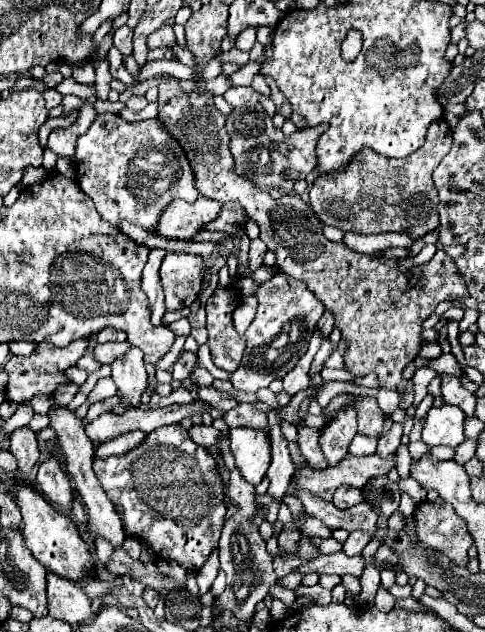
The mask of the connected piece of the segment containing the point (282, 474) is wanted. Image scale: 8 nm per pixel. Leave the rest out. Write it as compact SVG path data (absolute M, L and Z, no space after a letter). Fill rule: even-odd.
M270 412L268 414L268 428L270 428L270 438L272 438L272 462L270 462L266 476L270 480L268 494L278 504L282 504L282 498L286 496L286 490L288 490L292 474L294 474L294 466L292 466L292 460L290 460L288 442L284 440L278 424L280 424L280 418Z

